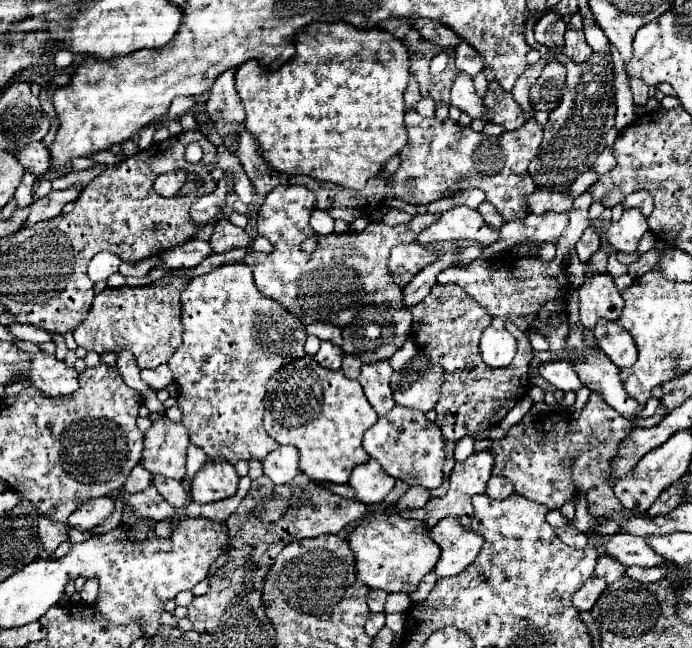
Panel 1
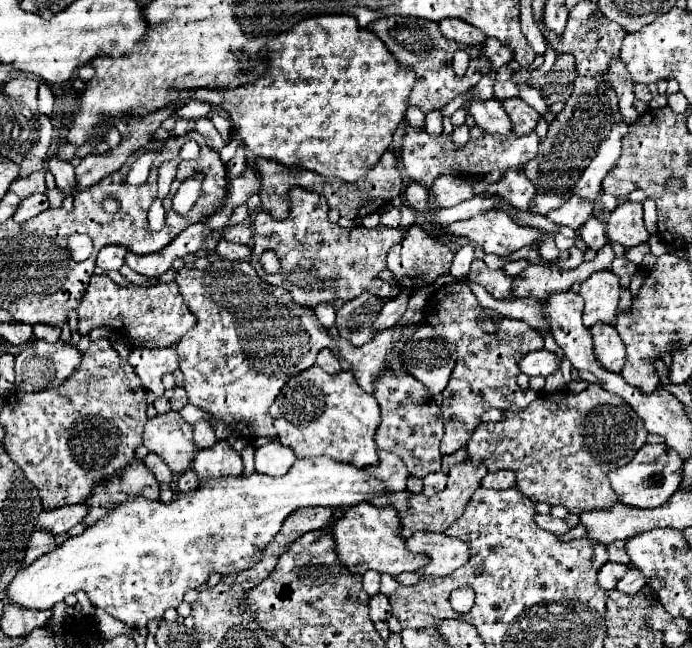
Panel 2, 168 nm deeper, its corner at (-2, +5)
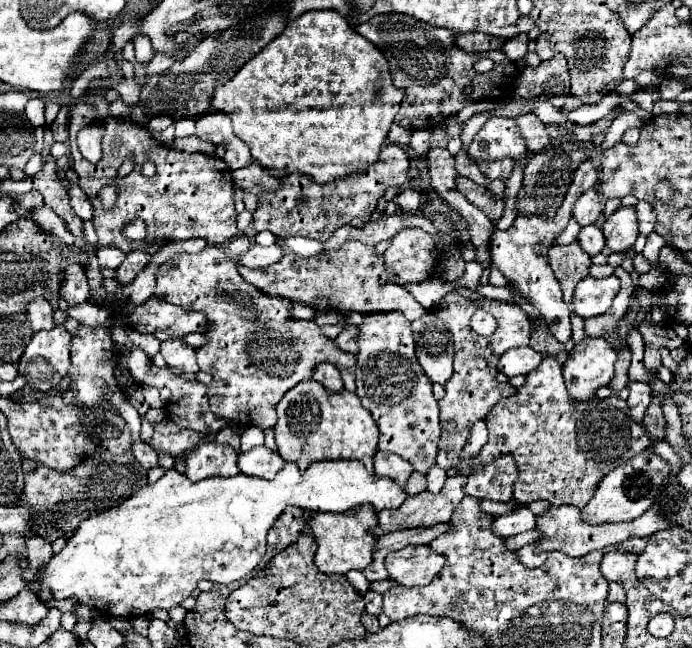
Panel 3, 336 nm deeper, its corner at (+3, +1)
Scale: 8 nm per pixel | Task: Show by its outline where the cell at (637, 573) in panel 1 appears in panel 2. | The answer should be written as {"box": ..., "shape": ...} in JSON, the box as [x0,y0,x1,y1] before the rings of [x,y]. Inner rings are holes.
{"box":[617,567,645,595],"shape":[[[631,567],[631,571],[617,583],[617,589],[619,589],[621,593],[635,595],[635,593],[641,591],[643,585],[645,585],[645,579],[641,577],[641,573],[639,573],[635,567]]]}

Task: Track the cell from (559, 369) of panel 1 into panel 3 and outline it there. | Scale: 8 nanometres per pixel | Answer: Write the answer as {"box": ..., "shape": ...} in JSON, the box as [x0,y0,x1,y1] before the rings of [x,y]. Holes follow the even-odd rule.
{"box":[498,347,542,377],"shape":[[[518,347],[518,349],[506,351],[500,357],[498,369],[508,377],[528,375],[532,373],[532,369],[538,369],[540,361],[542,361],[542,353],[536,353],[532,347]]]}

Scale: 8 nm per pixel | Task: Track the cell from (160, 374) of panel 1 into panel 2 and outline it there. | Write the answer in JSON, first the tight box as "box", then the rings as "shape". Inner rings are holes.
{"box":[127,347,179,397],"shape":[[[135,347],[135,349],[131,349],[127,361],[135,369],[143,387],[147,391],[153,391],[155,397],[161,397],[165,391],[165,387],[161,383],[163,373],[167,373],[167,371],[173,373],[179,367],[179,357],[173,347],[165,347],[165,349]]]}

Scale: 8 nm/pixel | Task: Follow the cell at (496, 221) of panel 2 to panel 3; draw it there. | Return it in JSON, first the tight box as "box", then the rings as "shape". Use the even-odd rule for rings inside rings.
{"box":[488,159,598,343],"shape":[[[588,159],[584,161],[584,165],[580,165],[574,173],[574,181],[568,189],[568,195],[562,203],[562,207],[558,209],[558,213],[548,219],[548,217],[540,217],[540,215],[518,215],[516,221],[512,223],[510,229],[498,229],[494,227],[490,241],[488,241],[488,251],[490,251],[490,265],[498,267],[504,277],[508,279],[508,283],[532,305],[536,307],[536,311],[542,315],[542,319],[546,321],[550,333],[556,337],[556,341],[566,343],[572,337],[572,325],[570,325],[570,309],[562,299],[562,289],[558,279],[552,275],[552,269],[548,265],[548,249],[550,243],[554,241],[554,237],[558,233],[562,233],[562,229],[568,225],[570,221],[570,213],[572,207],[576,203],[576,199],[592,189],[598,181],[596,175],[596,167],[594,163]]]}

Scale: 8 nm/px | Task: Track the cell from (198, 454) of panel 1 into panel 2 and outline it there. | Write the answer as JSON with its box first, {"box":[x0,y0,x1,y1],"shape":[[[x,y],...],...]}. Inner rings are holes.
{"box":[193,421,217,449],"shape":[[[197,421],[195,427],[193,427],[193,437],[195,437],[195,445],[199,449],[205,449],[205,447],[211,447],[217,439],[215,439],[215,433],[209,425],[209,421]]]}

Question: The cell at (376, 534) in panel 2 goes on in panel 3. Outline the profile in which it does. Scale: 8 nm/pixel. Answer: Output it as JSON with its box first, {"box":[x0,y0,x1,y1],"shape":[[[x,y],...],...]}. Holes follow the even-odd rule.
{"box":[310,505,378,575],"shape":[[[360,505],[350,509],[348,513],[316,513],[310,521],[312,533],[318,543],[318,551],[314,557],[316,567],[322,573],[338,573],[346,575],[352,569],[366,569],[372,565],[372,555],[374,555],[374,545],[378,541],[376,535],[370,533],[370,529],[376,525],[378,513],[370,505]]]}

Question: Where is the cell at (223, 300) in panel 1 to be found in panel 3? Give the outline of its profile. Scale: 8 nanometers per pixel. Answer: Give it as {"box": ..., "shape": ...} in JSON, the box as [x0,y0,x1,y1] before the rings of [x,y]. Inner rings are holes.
{"box":[154,245,356,429],"shape":[[[216,245],[164,263],[156,275],[154,295],[208,317],[206,343],[196,349],[196,359],[200,371],[212,375],[208,383],[210,409],[218,419],[232,419],[228,425],[272,429],[276,425],[276,403],[296,383],[310,379],[314,365],[322,361],[338,367],[346,391],[356,391],[356,357],[344,353],[334,339],[322,335],[322,329],[314,321],[294,319],[290,315],[290,301],[268,297],[254,285],[248,285],[238,273],[236,257]]]}

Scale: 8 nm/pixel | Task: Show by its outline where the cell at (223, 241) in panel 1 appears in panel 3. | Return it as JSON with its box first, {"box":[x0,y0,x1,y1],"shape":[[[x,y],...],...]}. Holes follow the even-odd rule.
{"box":[228,235,250,255],"shape":[[[240,235],[240,237],[234,237],[232,241],[228,241],[228,249],[234,253],[234,255],[240,255],[244,251],[250,249],[250,241],[246,235]]]}

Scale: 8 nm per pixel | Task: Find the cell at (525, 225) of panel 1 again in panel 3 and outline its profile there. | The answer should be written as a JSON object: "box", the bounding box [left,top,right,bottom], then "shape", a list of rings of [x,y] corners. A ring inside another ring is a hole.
{"box":[572,189,604,225],"shape":[[[588,189],[586,193],[582,193],[572,209],[572,219],[578,221],[578,225],[588,225],[588,223],[596,223],[600,213],[604,209],[604,203],[598,195],[596,189]]]}

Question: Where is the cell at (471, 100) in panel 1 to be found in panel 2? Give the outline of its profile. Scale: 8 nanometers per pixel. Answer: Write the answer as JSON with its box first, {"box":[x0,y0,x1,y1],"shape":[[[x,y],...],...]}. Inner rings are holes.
{"box":[469,99,513,137],"shape":[[[489,99],[489,101],[477,101],[469,107],[469,113],[475,119],[475,125],[483,129],[489,135],[497,137],[509,137],[513,133],[513,123],[509,115],[505,113],[503,105],[499,99]]]}

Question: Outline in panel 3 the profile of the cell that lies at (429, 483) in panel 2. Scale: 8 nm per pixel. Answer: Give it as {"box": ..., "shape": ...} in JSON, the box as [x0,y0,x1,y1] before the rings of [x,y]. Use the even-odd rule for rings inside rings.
{"box":[428,465,446,493],"shape":[[[434,465],[430,471],[428,471],[428,491],[430,493],[440,493],[440,489],[442,489],[442,485],[444,485],[446,481],[446,471],[444,469],[440,469],[438,465]]]}

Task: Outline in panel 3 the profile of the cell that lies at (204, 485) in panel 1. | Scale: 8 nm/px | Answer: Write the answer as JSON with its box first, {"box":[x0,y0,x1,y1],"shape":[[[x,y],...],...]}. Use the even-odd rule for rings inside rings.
{"box":[186,441,240,481],"shape":[[[202,441],[186,455],[186,477],[192,481],[208,477],[232,477],[240,473],[236,461],[238,453],[234,447]]]}

